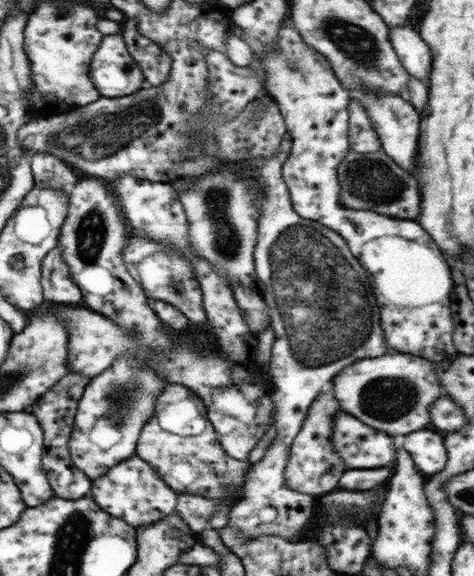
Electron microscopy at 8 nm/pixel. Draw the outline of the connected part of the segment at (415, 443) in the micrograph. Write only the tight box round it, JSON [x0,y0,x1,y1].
[402,429,447,477]

